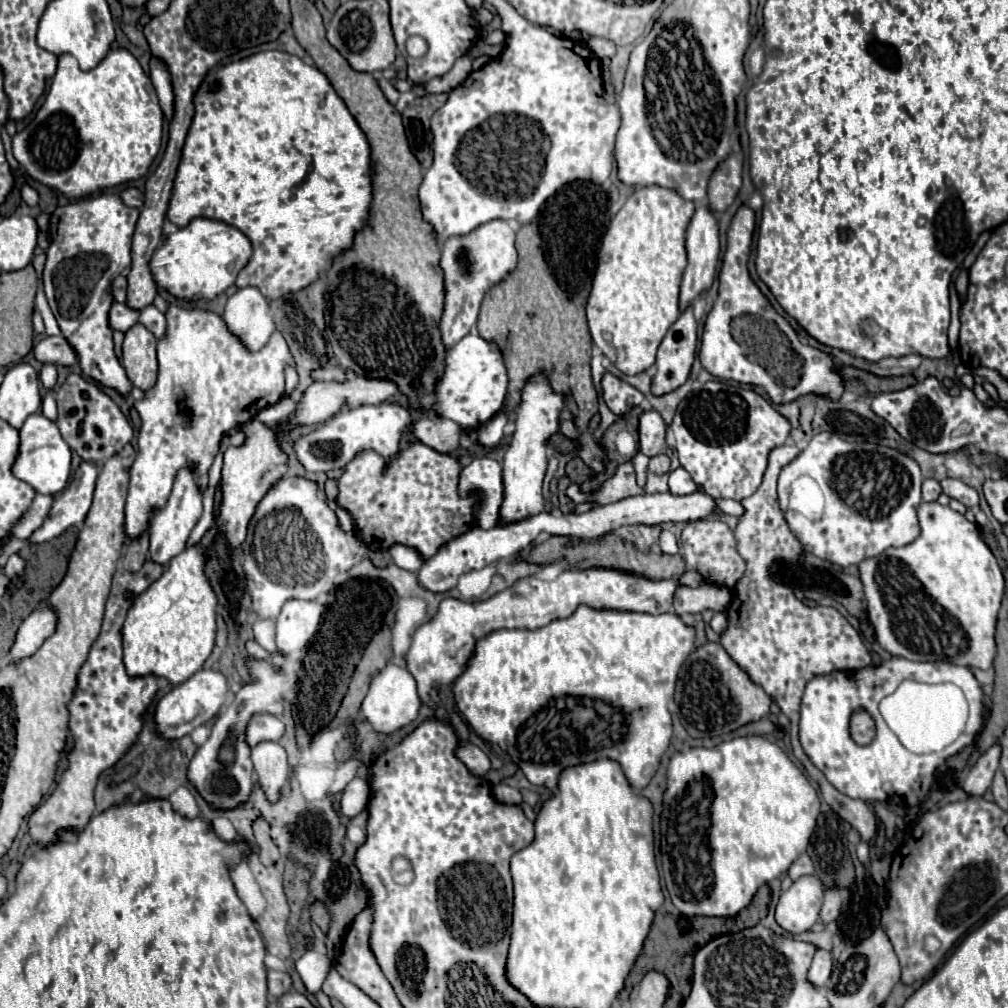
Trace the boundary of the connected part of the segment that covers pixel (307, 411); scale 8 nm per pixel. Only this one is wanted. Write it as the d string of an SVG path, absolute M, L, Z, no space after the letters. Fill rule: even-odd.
M347 372L347 382L345 384L337 384L337 382L313 382L305 396L303 396L303 402L297 406L297 412L295 412L295 422L297 424L321 424L325 422L327 418L331 418L335 412L339 412L343 406L347 408L357 408L361 404L381 404L385 402L387 398L397 398L401 404L407 402L407 398L403 398L399 392L397 392L397 386L393 382L387 382L387 380L371 380L371 378L359 378L355 376L353 372Z

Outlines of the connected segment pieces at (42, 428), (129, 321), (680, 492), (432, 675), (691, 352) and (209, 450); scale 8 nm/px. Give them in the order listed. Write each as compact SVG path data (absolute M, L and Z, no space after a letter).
M31 414L23 428L19 430L21 444L19 444L19 456L13 466L13 474L31 484L39 494L59 494L65 490L69 476L71 476L71 448L61 438L59 428L55 422L45 418L43 414Z
M113 302L111 310L109 310L109 326L111 326L111 330L127 332L137 322L137 316L139 316L139 312L131 310L129 306Z
M677 468L669 474L669 492L675 496L685 496L685 494L693 494L697 490L697 484L693 482L693 478L689 476L689 472L685 468Z
M567 568L559 578L551 582L539 580L535 576L521 578L513 586L481 602L461 602L455 598L445 598L437 614L429 622L421 624L413 634L411 648L405 654L407 670L413 674L417 684L447 686L455 682L455 678L465 670L465 664L473 654L475 642L491 634L493 630L501 630L501 628L535 630L547 626L553 620L569 618L581 604L591 606L595 610L665 614L671 610L673 594L677 588L679 584L675 580L653 582L619 570Z
M687 306L665 334L657 352L657 374L653 378L653 394L665 394L679 388L691 372L697 348L697 320L693 306Z
M175 302L167 304L167 332L157 340L157 360L159 360L159 378L157 384L145 392L141 400L135 402L135 408L141 416L141 432L139 432L139 450L137 460L131 466L131 486L129 498L125 506L125 544L129 546L133 540L141 538L149 532L155 514L167 504L177 472L183 468L191 468L195 484L201 492L209 488L209 468L219 454L219 444L223 436L235 428L251 422L257 412L267 406L277 404L285 394L285 366L297 368L295 358L291 358L291 350L281 332L273 332L267 342L267 350L249 352L243 342L227 330L223 316L203 310L203 308L183 308Z

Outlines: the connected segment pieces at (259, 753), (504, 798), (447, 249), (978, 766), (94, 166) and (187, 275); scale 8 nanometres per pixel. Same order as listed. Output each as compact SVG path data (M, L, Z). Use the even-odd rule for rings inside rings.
M263 742L251 750L251 760L267 800L271 804L279 802L279 798L283 796L283 788L287 786L287 776L289 776L285 750L279 744Z
M497 784L493 786L493 796L503 802L503 804L521 804L523 802L523 796L517 788L511 788L507 784Z
M491 220L479 228L475 228L471 234L447 238L443 244L441 254L441 268L445 272L445 312L441 318L441 334L443 344L451 348L457 344L465 334L471 332L473 324L477 322L479 306L485 296L485 292L495 286L499 280L503 280L519 262L519 250L517 250L517 232L525 224L519 224L517 220ZM507 222L515 225L515 232L509 228Z
M995 744L985 754L981 754L979 760L971 766L967 778L961 782L961 788L969 796L983 796L987 792L987 788L993 782L993 774L999 768L999 756L1001 756L1001 748L999 744Z
M127 48L109 50L99 66L89 72L83 72L71 54L61 54L43 106L31 124L13 138L13 156L31 178L63 192L69 198L79 198L145 176L161 148L161 136L163 110L159 106L159 98L151 78Z
M195 218L189 226L179 228L177 232L165 236L165 242L157 248L157 252L151 258L151 272L159 286L167 288L173 296L179 298L215 298L217 294L225 292L237 278L239 270L249 262L251 258L251 244L249 238L239 232L237 228L219 222L219 220L207 220L207 218Z

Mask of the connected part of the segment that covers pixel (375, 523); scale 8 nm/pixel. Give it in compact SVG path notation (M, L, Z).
M413 442L409 444L409 448L393 454L391 458L383 458L381 454L375 454L375 450L363 450L363 454L355 454L355 458L345 466L343 474L337 478L337 504L353 516L355 534L371 550L389 550L395 544L403 544L415 548L421 558L427 560L437 554L443 544L447 544L455 536L461 536L477 522L475 506L481 502L483 496L481 492L461 496L459 474L461 464L455 456L437 452L435 448L423 442Z

